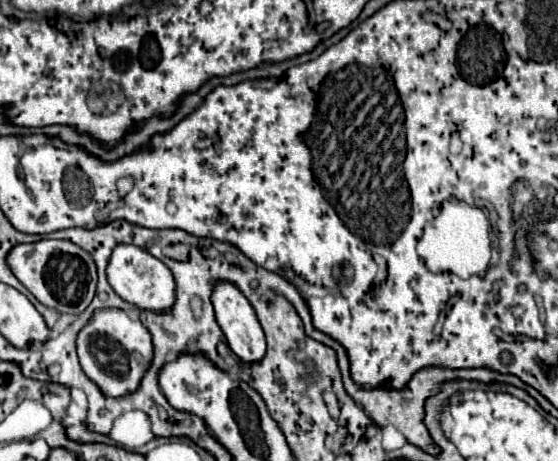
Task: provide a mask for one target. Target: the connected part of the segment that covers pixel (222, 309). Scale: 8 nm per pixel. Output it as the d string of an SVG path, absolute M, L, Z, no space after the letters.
M217 281L213 287L213 293L211 293L211 303L215 309L217 323L219 323L221 331L225 333L227 343L233 349L233 353L237 357L241 357L241 361L247 361L247 363L261 359L261 355L265 355L265 333L257 321L257 315L255 315L251 303L237 289L237 285L231 281Z

